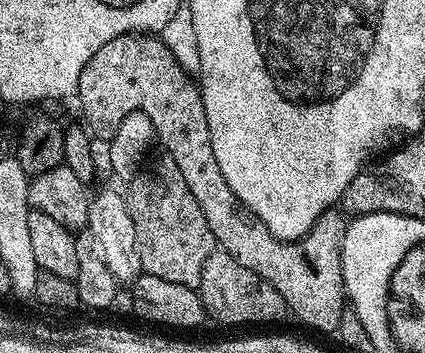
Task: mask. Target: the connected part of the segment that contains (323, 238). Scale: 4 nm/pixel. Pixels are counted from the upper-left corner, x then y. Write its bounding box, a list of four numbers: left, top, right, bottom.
[76,35,348,333]

